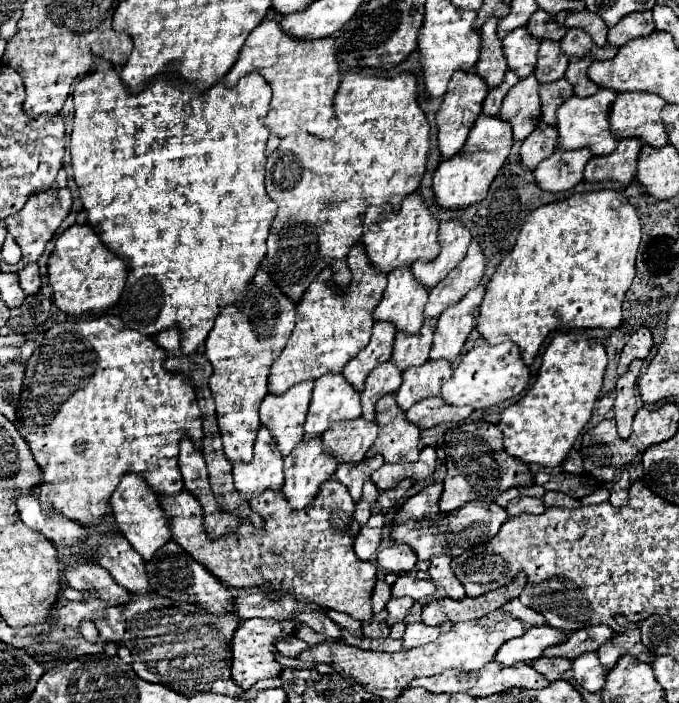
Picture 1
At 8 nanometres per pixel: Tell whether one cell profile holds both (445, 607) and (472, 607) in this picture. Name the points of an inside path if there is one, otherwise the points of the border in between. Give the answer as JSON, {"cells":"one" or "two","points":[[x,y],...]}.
{"cells":"one","points":[[460,608]]}

